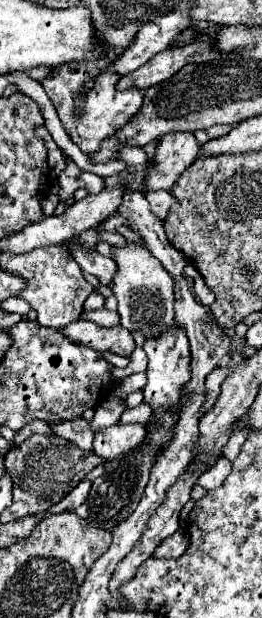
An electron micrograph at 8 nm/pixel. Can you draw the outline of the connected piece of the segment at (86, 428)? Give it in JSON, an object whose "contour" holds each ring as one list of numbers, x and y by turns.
{"contour":[[72,418,72,420,50,420,50,428,54,434,66,438,68,442,74,442,76,446,80,446,80,450,92,450,92,438,94,432,90,428,90,422,86,422,84,418]]}

